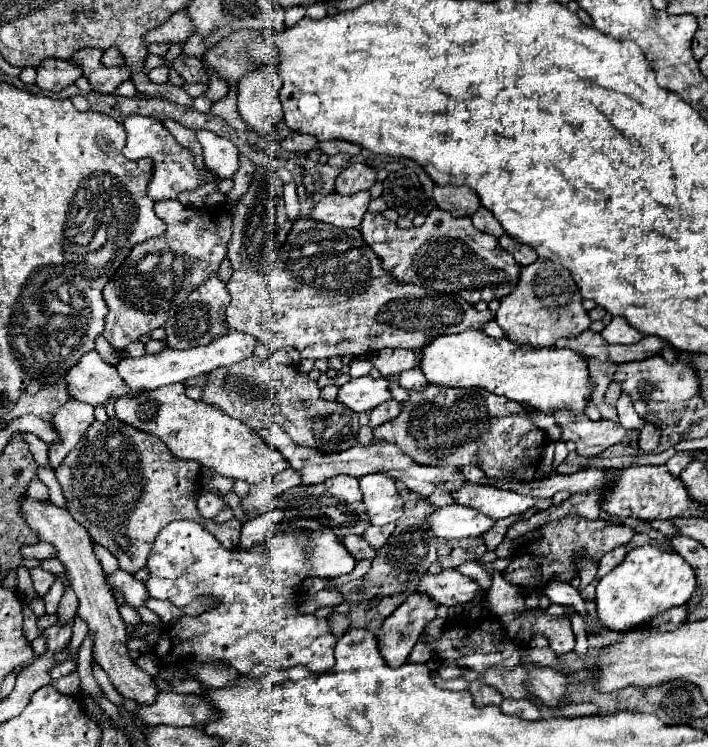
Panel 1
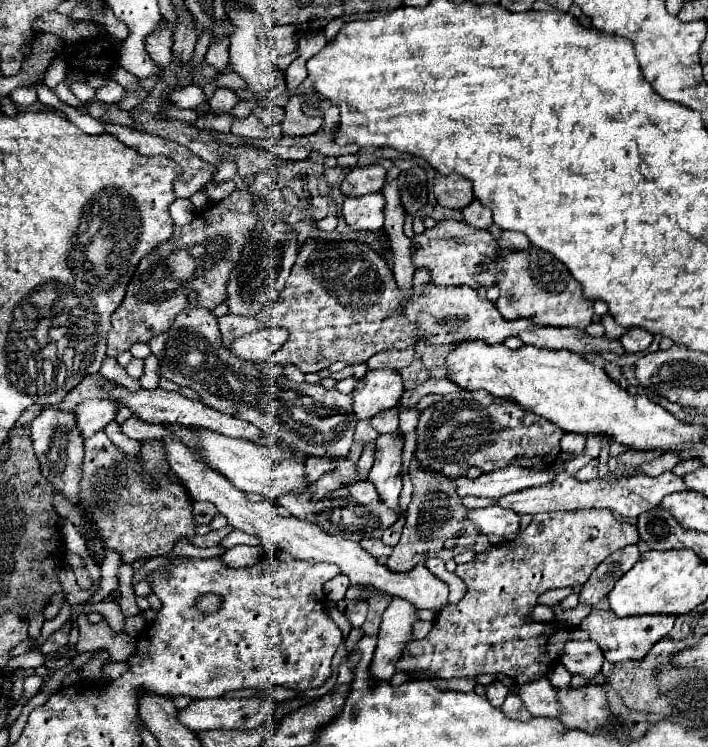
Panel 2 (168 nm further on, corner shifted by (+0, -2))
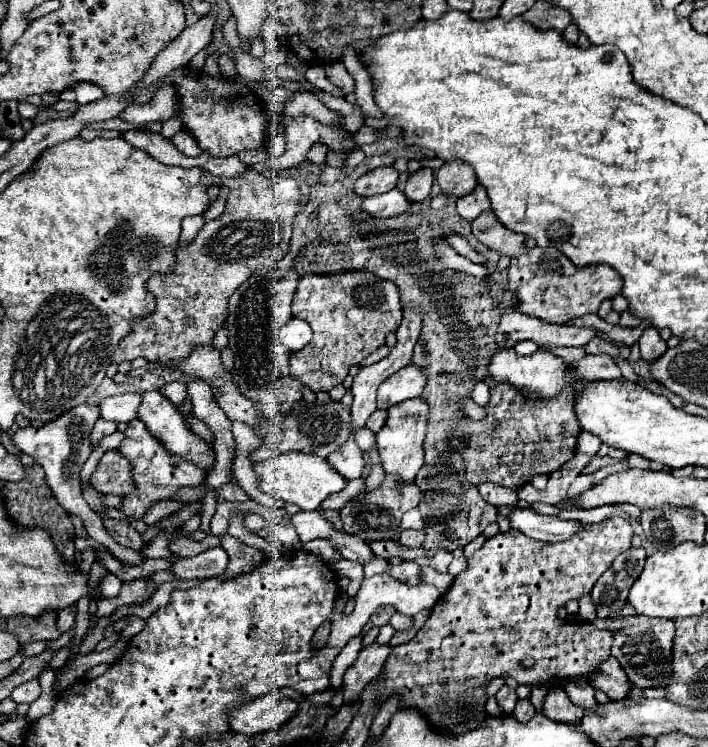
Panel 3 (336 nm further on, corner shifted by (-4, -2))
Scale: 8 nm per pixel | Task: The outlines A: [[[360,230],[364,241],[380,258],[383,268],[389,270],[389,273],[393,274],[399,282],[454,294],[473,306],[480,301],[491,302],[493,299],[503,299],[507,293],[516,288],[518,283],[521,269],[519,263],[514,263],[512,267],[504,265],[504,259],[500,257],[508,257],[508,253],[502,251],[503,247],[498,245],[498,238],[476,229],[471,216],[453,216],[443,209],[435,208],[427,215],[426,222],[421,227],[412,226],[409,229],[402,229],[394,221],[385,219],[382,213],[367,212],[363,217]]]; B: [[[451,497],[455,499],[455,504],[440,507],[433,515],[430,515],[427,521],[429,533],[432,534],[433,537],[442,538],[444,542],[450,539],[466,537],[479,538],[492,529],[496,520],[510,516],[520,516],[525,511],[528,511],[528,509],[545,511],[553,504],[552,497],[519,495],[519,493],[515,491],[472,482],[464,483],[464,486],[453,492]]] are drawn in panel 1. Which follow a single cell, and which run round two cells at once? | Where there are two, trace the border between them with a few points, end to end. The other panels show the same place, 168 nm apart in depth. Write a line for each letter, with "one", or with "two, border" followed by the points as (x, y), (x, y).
A: one
B: two, border (455, 504), (469, 505), (497, 519)

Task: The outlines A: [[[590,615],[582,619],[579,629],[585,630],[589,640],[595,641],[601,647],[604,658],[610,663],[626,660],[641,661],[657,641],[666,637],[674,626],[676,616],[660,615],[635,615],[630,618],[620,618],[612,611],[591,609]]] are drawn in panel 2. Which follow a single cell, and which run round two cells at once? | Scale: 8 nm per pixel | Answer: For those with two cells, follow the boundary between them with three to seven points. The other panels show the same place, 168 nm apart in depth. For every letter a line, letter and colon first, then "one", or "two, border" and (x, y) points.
A: one

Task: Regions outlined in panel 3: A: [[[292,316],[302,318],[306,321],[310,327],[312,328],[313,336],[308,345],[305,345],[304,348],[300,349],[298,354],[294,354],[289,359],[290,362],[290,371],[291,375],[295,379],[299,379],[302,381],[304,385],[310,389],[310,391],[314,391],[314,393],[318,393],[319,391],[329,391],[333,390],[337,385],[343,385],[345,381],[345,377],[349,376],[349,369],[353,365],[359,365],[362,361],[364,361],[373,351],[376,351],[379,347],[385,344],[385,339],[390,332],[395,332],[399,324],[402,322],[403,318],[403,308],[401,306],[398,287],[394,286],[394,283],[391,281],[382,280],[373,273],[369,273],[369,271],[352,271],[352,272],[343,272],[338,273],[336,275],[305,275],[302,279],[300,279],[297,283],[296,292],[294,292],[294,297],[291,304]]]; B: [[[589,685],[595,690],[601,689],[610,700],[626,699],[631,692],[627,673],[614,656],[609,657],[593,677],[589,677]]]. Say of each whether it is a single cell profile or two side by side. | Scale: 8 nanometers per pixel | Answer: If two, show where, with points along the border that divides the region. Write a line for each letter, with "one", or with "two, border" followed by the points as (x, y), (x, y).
A: one
B: one

